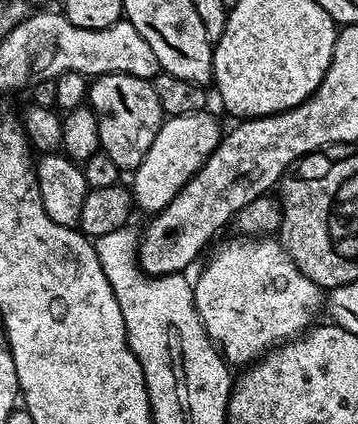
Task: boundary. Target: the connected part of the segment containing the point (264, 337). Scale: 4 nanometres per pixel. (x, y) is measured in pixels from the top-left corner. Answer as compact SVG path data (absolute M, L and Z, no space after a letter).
M238 240L242 241L224 242L211 255L210 262L203 267L198 281L193 282L194 305L198 308L206 333L211 341L216 343L227 362L234 367L246 367L269 353L274 346L281 345L284 341L292 341L311 328L315 320L314 312L317 311L321 301L323 304L324 293L308 275L298 270L297 263L283 249L281 240Z

